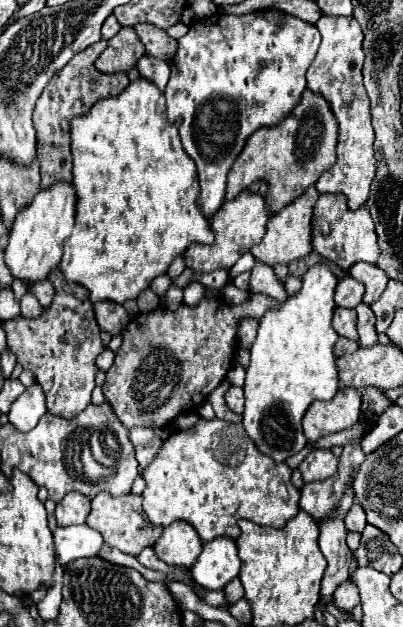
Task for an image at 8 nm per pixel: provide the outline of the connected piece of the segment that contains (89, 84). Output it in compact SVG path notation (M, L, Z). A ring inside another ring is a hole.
M100 39L100 43L94 43L92 47L86 47L84 51L80 51L80 55L74 55L64 69L60 69L50 81L48 81L48 87L42 91L38 103L36 103L36 109L34 109L34 127L36 127L36 137L38 137L38 155L40 155L40 169L42 169L42 181L40 181L40 189L44 187L50 187L52 183L60 181L60 179L72 179L72 155L70 155L70 121L72 117L78 117L82 115L82 109L90 109L96 101L100 99L106 99L106 97L116 97L120 95L120 91L124 91L124 87L128 87L128 75L126 73L118 73L118 75L110 75L108 79L100 79L100 73L98 79L94 75L90 75L94 71L94 61L96 57L106 49L106 41Z

